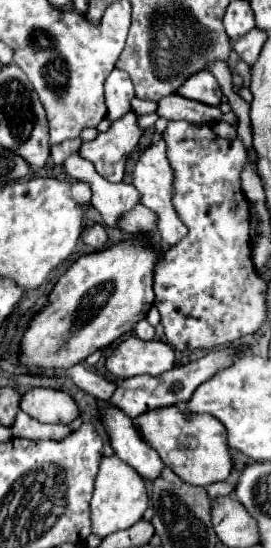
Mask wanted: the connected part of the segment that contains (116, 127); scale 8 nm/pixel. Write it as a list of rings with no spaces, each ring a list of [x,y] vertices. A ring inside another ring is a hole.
[[[129,111],[127,115],[111,123],[109,131],[99,133],[89,143],[83,143],[79,155],[91,161],[103,179],[111,183],[121,183],[127,155],[137,147],[141,137],[143,129],[137,123],[137,115]]]

